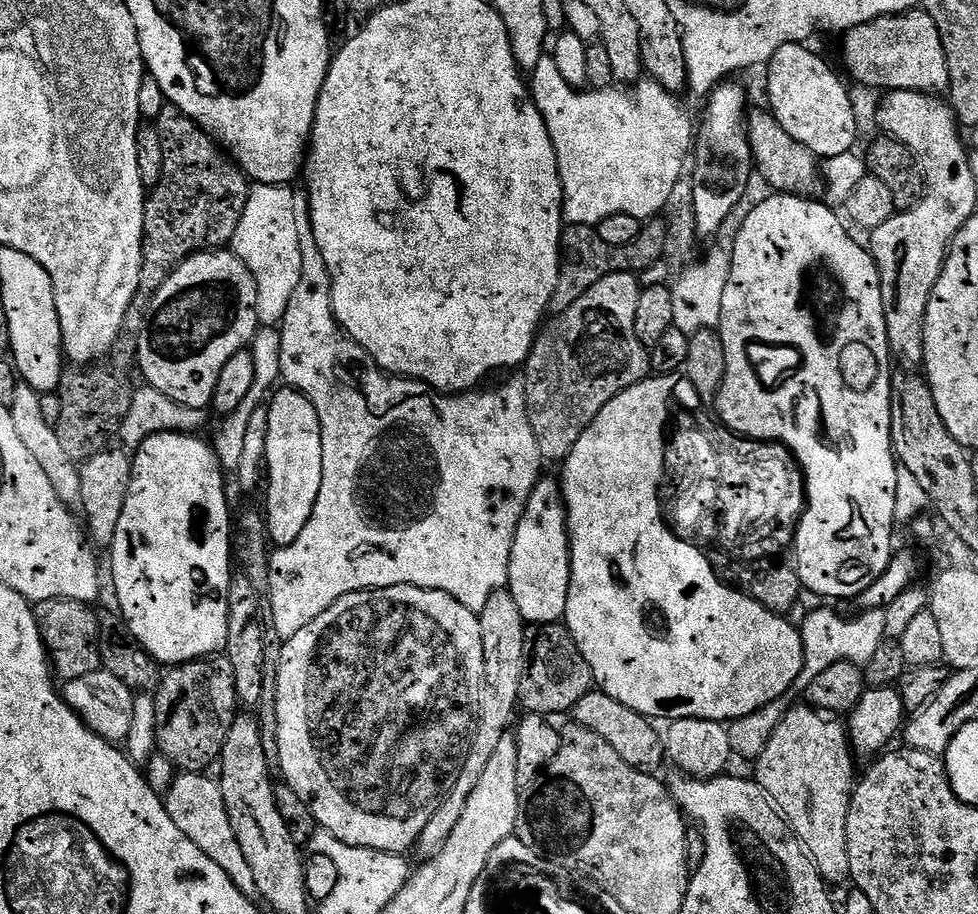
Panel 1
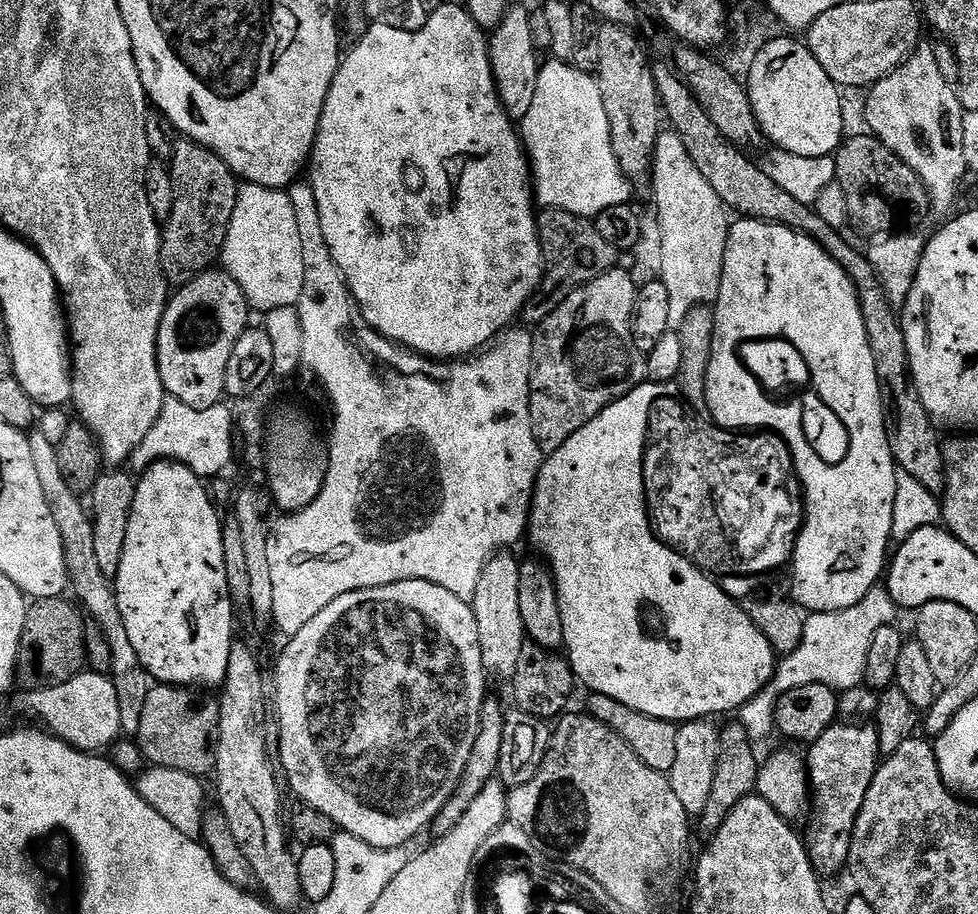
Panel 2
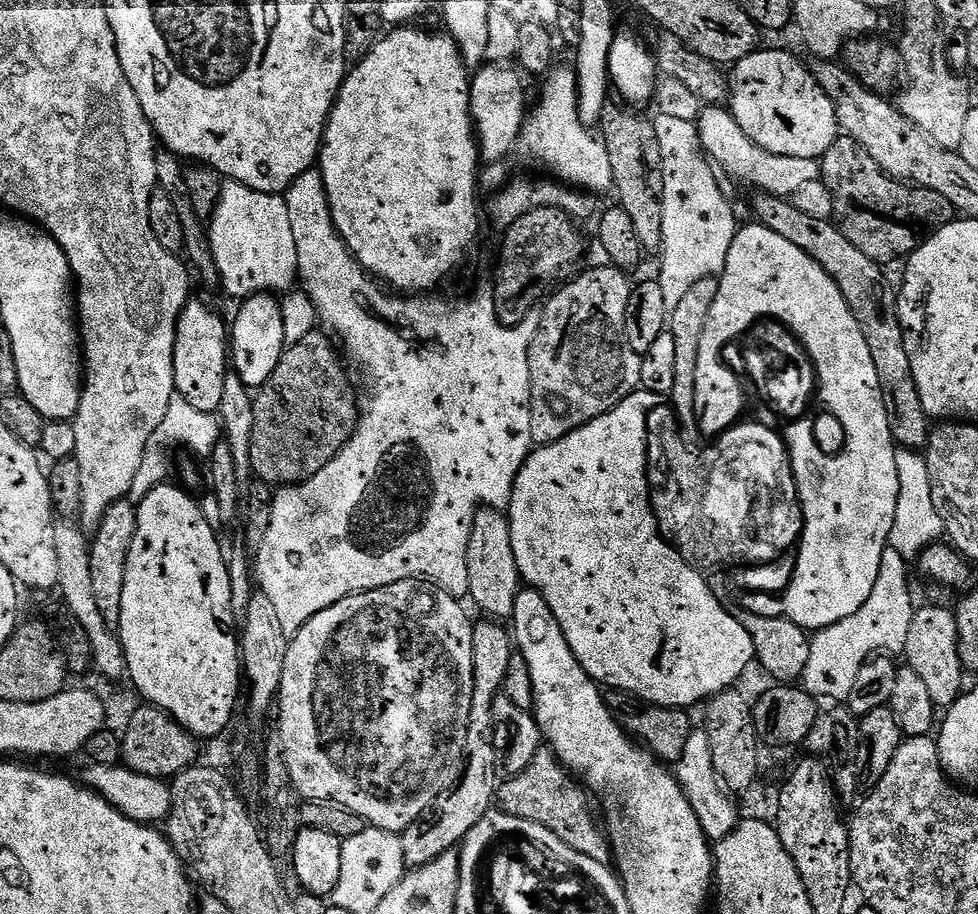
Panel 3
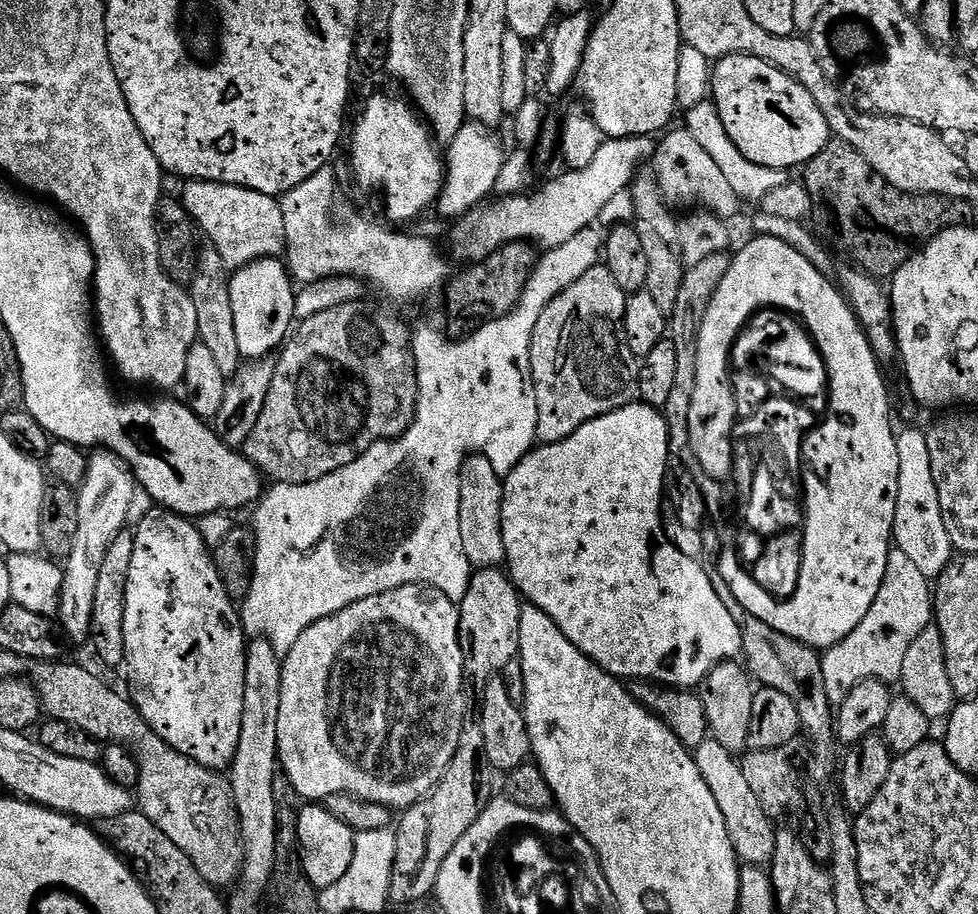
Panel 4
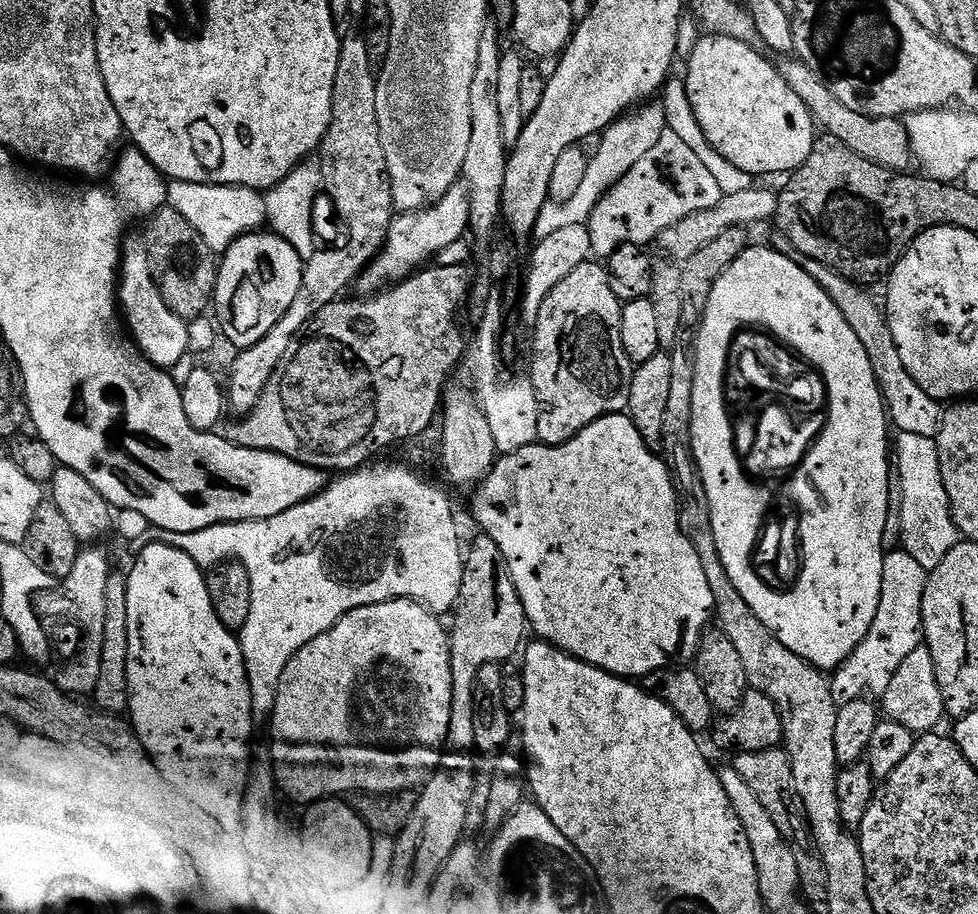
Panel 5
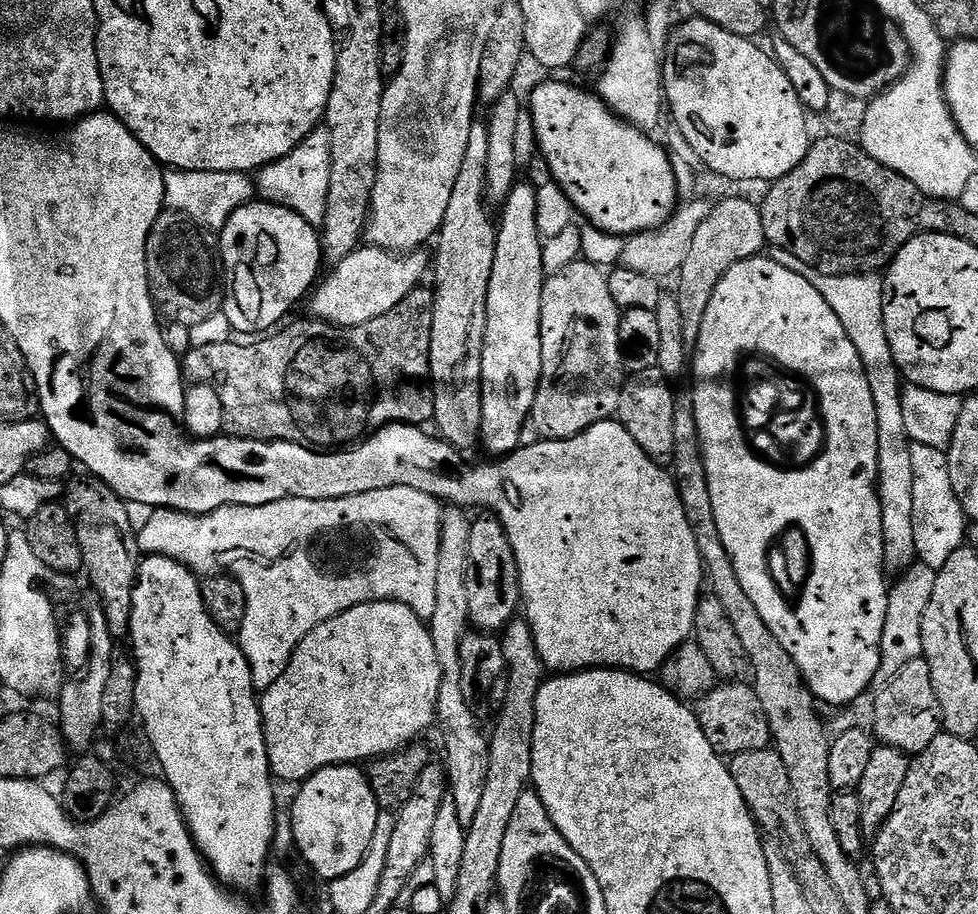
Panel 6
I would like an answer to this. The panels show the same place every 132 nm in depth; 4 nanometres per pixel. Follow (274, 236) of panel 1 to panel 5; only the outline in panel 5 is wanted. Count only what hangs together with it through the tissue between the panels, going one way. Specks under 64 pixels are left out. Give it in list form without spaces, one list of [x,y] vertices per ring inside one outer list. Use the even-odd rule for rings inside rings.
[[[171,181],[168,185],[167,207],[178,210],[198,234],[202,234],[202,242],[210,246],[210,250],[217,254],[228,251],[239,236],[246,235],[247,232],[254,232],[265,227],[268,215],[266,214],[266,202],[264,196],[254,188],[239,188],[233,184],[199,184],[198,182],[178,182]]]

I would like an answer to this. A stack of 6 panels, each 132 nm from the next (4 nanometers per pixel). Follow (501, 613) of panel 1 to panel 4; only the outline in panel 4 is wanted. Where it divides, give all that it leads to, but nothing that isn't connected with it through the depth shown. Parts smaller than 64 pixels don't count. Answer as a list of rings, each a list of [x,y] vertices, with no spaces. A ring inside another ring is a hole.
[[[469,454],[460,465],[458,482],[458,531],[462,550],[473,569],[499,568],[505,563],[506,542],[502,542],[502,498],[504,482],[497,465],[487,455]]]

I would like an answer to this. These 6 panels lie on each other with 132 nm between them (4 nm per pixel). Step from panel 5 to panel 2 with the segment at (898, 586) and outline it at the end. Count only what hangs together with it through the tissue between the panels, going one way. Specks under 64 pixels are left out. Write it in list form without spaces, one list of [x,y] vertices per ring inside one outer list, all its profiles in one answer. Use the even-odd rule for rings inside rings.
[[[884,586],[872,588],[862,598],[862,602],[846,610],[811,613],[806,622],[806,634],[802,634],[798,650],[787,653],[777,663],[776,672],[769,684],[738,710],[738,722],[743,726],[749,740],[759,742],[768,735],[773,735],[776,726],[776,707],[782,694],[798,690],[798,686],[821,684],[836,689],[840,694],[851,688],[861,687],[864,684],[866,654],[870,654],[870,642],[874,642],[874,634],[878,634],[882,626],[897,619],[896,615],[896,604]]]

